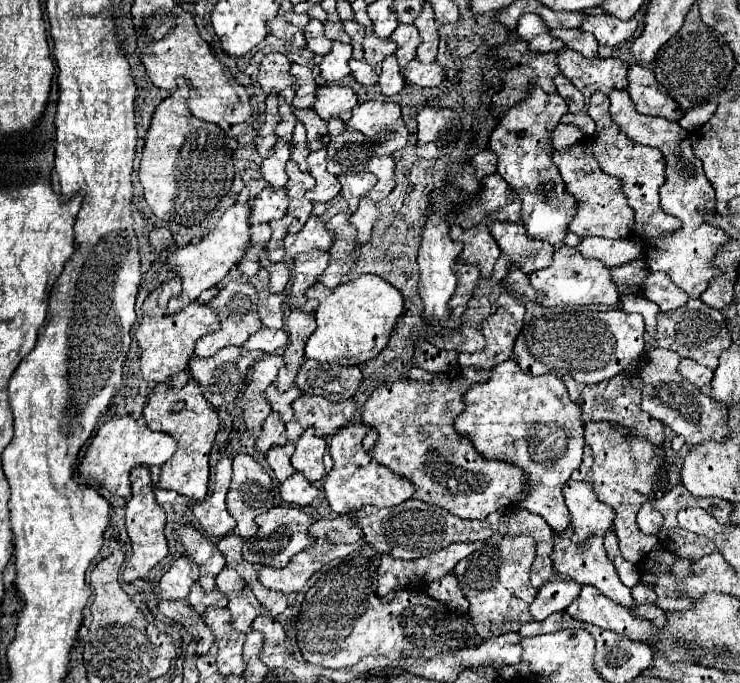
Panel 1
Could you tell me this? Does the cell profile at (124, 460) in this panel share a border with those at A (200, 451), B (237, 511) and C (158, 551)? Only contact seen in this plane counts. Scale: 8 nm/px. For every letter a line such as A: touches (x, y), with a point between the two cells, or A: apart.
A: touches (165, 434)
B: apart
C: touches (129, 479)

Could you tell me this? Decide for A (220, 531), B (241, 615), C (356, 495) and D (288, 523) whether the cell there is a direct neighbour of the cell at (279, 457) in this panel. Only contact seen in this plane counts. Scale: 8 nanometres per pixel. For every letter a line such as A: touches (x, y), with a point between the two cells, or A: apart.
A: apart
B: apart
C: apart
D: apart

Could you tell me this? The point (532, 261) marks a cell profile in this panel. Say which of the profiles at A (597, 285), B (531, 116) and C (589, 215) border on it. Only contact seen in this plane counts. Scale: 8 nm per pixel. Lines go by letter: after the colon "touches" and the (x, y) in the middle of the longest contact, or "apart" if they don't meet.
A: touches (546, 266)
B: touches (536, 239)
C: apart

